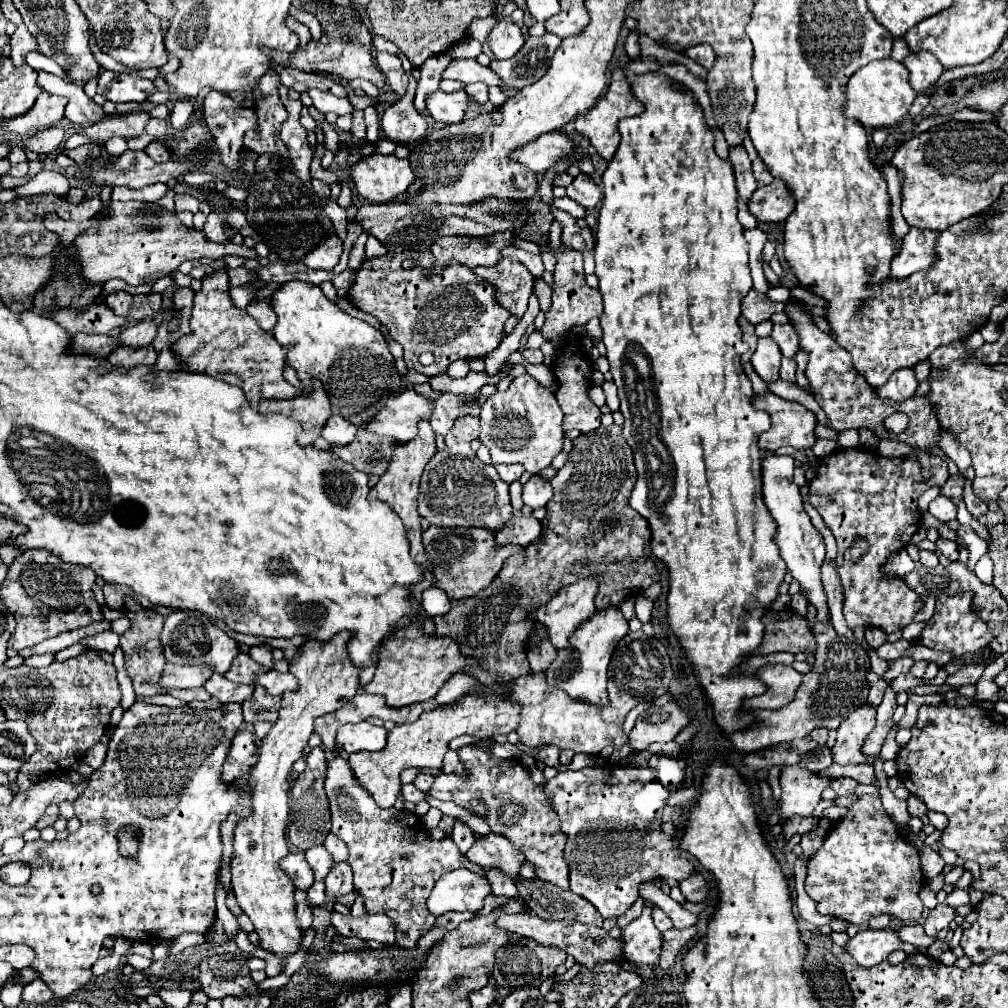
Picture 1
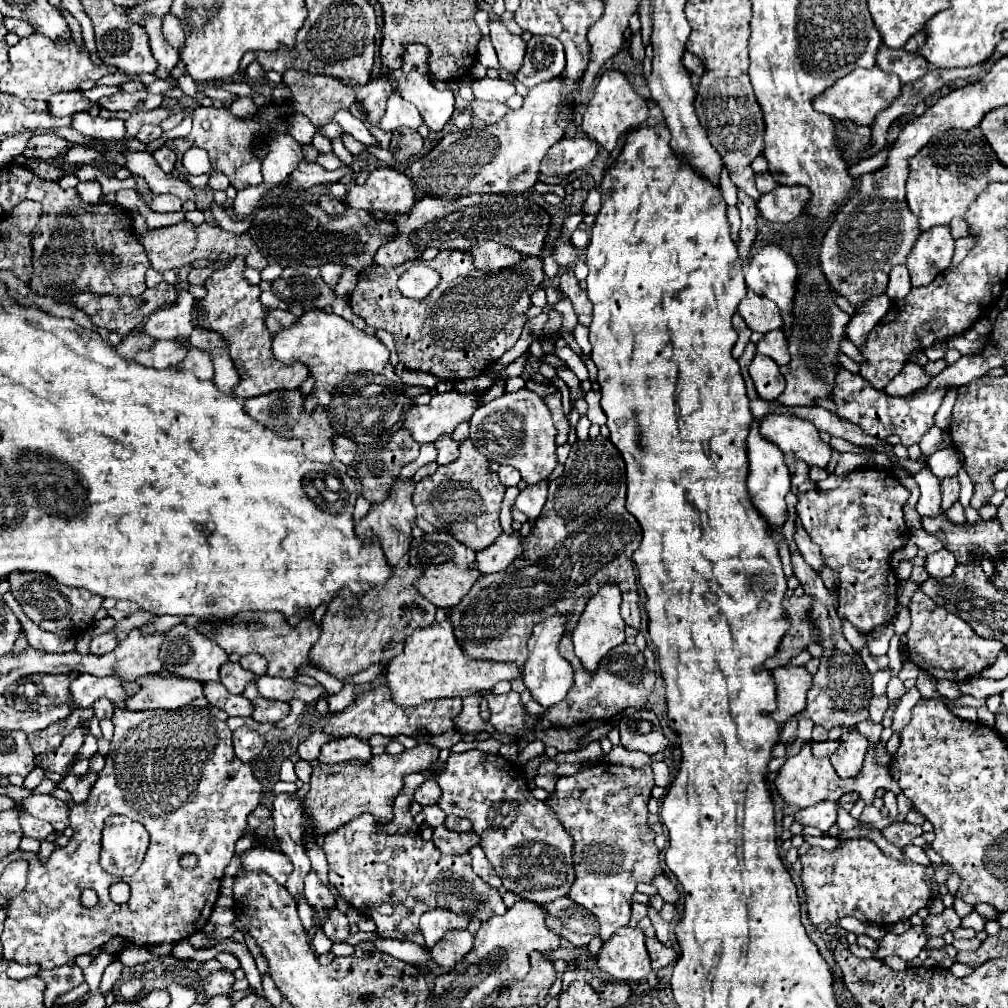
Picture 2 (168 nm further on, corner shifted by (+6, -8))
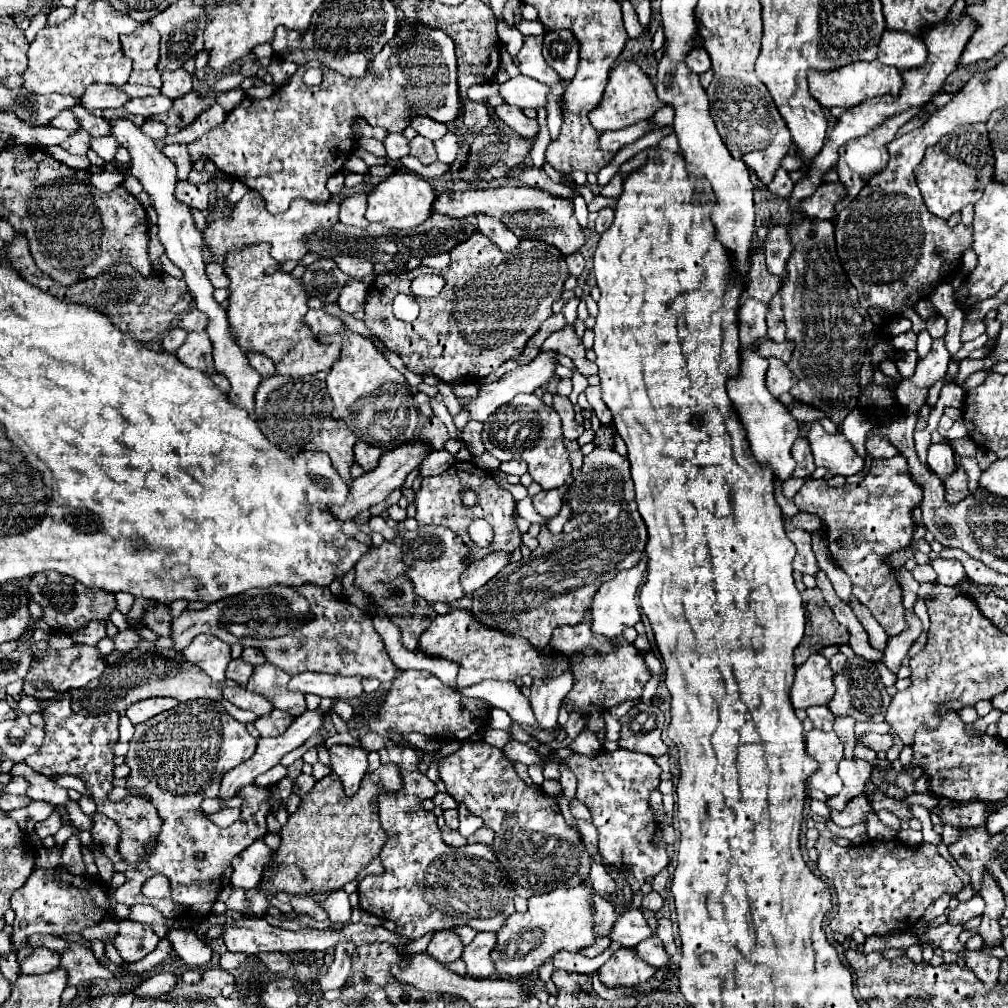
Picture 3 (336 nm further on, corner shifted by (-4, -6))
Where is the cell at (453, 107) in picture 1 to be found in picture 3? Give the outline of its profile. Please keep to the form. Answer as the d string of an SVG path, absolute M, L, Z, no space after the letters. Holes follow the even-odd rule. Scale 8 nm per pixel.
M402 20L400 24L398 24L398 30L396 30L396 34L394 34L394 38L378 52L378 56L374 58L374 62L370 62L368 64L368 72L366 72L366 76L364 78L346 78L346 76L342 76L342 74L338 74L338 72L334 72L334 70L330 70L330 68L322 68L320 66L320 70L322 70L322 84L318 84L318 86L306 86L304 82L302 82L302 76L304 76L304 70L306 70L308 66L298 66L298 70L294 72L294 76L290 76L290 80L286 82L286 84L282 84L280 88L276 88L276 92L270 96L270 98L266 98L266 100L258 100L258 98L250 98L250 96L246 96L230 114L228 114L228 118L226 118L226 122L224 124L220 124L220 126L216 126L216 128L212 128L212 130L208 130L202 138L198 138L196 142L192 142L190 144L190 158L192 158L192 162L196 162L200 156L208 156L214 164L216 164L216 168L220 170L220 172L224 172L226 176L230 176L230 178L234 178L234 180L240 180L240 182L244 182L248 188L252 188L252 190L256 190L256 192L260 192L262 194L262 198L266 200L266 208L272 212L272 214L280 214L280 212L284 212L288 206L290 206L290 202L292 202L292 198L306 198L306 200L310 200L310 202L328 202L330 198L332 198L332 194L328 192L328 188L326 188L326 180L330 178L330 176L334 176L334 174L338 174L342 168L344 168L344 162L352 156L352 152L356 150L356 142L358 142L358 138L354 136L354 132L352 132L352 120L354 118L364 118L370 126L384 126L388 132L404 132L404 110L408 110L412 116L430 116L430 118L434 118L436 122L442 122L442 124L450 124L450 122L454 122L456 118L458 118L458 86L456 86L456 54L454 54L454 42L448 38L448 34L444 34L442 30L434 30L434 28L430 28L430 26L424 26L424 24L420 24L420 22L408 22L408 20Z

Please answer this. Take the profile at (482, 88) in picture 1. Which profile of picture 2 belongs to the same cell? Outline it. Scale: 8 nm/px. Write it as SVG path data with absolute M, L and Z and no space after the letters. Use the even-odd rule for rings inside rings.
M474 100L470 104L472 108L472 114L482 120L484 124L494 124L496 120L500 120L506 112L508 112L508 106L506 104L498 104L498 102L484 102L484 100Z

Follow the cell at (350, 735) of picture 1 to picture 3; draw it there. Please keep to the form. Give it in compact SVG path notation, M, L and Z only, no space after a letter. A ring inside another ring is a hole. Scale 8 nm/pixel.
M334 744L330 750L330 768L340 778L344 794L354 796L368 768L368 754L354 746Z

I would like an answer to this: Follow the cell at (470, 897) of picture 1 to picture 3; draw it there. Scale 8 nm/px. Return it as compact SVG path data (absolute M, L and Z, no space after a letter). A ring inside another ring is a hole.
M442 930L442 932L434 934L434 938L428 944L426 954L432 956L434 960L438 960L440 964L448 964L448 962L458 960L462 950L464 950L464 946L462 946L460 938L452 930Z

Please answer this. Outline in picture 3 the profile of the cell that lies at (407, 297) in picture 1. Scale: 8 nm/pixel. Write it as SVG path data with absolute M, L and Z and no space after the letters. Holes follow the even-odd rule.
M480 232L474 234L474 238L462 242L462 246L456 246L450 252L450 256L452 262L442 272L432 272L432 268L418 266L416 270L410 272L386 272L376 276L364 304L364 314L366 314L364 322L384 342L384 346L390 352L402 358L404 366L410 372L422 376L434 374L446 384L472 384L492 374L502 362L516 358L524 352L526 342L534 336L534 332L542 326L542 322L554 314L552 304L560 300L564 292L568 266L564 254L546 242L524 238L514 250L502 252L490 238L486 238ZM420 274L440 274L446 280L446 284L442 292L434 298L416 298L420 304L420 314L414 322L406 324L394 318L392 300L396 298L396 294L412 294L410 282Z

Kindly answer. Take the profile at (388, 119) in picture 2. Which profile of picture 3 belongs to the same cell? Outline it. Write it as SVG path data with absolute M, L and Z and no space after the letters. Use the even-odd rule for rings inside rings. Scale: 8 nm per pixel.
M412 118L410 120L410 126L424 138L428 140L440 140L446 132L448 132L448 126L446 124L440 124L440 122L434 122L432 118Z

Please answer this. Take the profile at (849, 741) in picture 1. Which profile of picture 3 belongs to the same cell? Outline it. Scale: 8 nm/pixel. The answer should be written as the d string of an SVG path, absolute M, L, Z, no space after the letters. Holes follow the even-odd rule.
M842 758L840 760L840 766L838 766L838 776L842 778L844 788L842 788L840 794L828 798L826 800L826 806L830 810L838 810L838 812L844 810L844 806L852 798L856 798L856 796L860 796L864 792L864 784L866 784L870 772L872 772L872 768L870 768L868 762L858 760L858 758L852 758L852 760Z

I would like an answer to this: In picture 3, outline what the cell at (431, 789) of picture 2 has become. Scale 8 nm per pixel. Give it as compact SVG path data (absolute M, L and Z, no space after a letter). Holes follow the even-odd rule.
M438 792L438 794L432 798L432 802L434 802L440 810L452 810L452 808L458 806L458 802L456 802L454 798L450 798L450 794L446 794L446 792Z

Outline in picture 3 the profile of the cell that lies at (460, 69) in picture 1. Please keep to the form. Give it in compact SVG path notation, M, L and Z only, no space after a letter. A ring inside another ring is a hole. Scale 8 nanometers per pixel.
M516 76L516 78L510 78L508 82L504 82L500 86L500 94L502 98L512 104L512 106L518 106L518 108L544 108L546 102L548 102L548 94L550 94L550 88L548 86L542 86L540 82L534 82L532 78L526 78L526 76Z

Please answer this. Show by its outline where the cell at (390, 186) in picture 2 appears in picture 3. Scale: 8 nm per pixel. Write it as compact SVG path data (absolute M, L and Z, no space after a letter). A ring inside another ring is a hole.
M396 172L382 180L370 194L368 194L368 208L366 220L378 222L386 228L414 228L424 224L432 216L432 204L436 200L436 190L418 174L412 172Z

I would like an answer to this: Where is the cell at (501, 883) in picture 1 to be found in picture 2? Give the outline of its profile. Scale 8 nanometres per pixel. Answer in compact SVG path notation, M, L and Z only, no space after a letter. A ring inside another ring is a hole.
M476 846L476 848L472 848L470 854L472 854L472 866L474 866L474 872L476 872L486 884L492 884L492 888L502 890L502 880L500 880L500 876L496 874L496 870L492 868L492 864L488 862L484 850Z

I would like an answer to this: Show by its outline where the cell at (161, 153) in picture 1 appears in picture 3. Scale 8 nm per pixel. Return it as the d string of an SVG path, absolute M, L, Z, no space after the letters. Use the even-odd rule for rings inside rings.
M180 142L180 144L166 144L162 148L162 152L166 154L166 158L170 158L178 170L176 178L178 180L186 180L190 170L192 170L192 160L190 160L190 152L188 152L188 144Z

